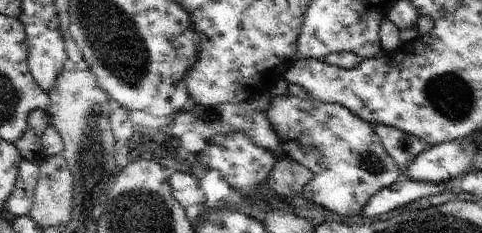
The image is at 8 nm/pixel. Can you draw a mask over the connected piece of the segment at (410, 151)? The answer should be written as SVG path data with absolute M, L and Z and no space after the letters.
M379 123L371 126L382 140L390 157L399 165L401 173L403 173L414 157L420 155L420 153L426 151L431 146L424 140L420 140L419 137L412 136L395 127Z

